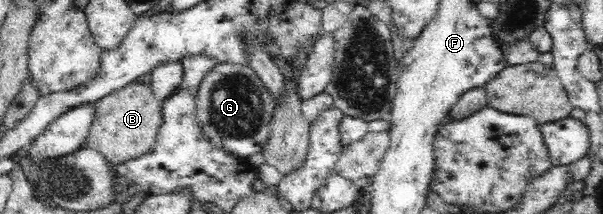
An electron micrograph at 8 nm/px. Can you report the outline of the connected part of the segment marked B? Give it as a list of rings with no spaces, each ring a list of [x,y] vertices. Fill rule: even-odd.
[[[140,82],[129,83],[129,85],[111,92],[95,102],[95,115],[93,123],[89,127],[89,133],[82,146],[85,148],[96,149],[105,156],[107,162],[112,166],[130,161],[133,158],[141,157],[155,145],[157,131],[162,124],[162,104],[151,91],[147,84]]]

